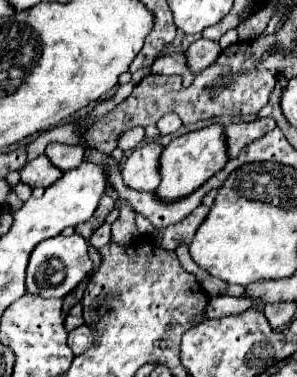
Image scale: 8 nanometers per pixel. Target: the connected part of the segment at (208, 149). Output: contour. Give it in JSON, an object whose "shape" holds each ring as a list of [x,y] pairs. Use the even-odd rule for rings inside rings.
{"shape":[[[222,124],[206,126],[198,132],[188,132],[184,136],[174,138],[160,156],[160,174],[162,182],[156,188],[156,194],[164,202],[180,200],[200,188],[208,178],[212,178],[216,172],[220,172],[230,158],[226,156],[226,136]]]}

